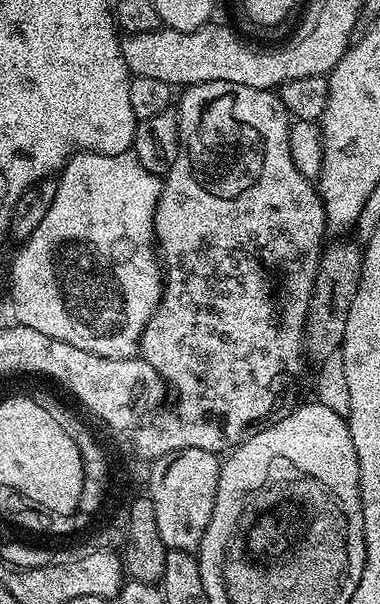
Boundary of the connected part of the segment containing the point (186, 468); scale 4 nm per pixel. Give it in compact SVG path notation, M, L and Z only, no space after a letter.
M194 448L168 452L152 461L147 495L154 503L159 537L163 538L166 548L184 552L200 549L203 534L207 534L207 526L215 510L221 465L218 453Z

